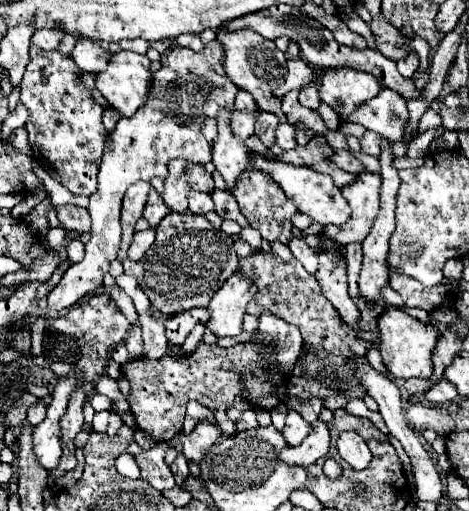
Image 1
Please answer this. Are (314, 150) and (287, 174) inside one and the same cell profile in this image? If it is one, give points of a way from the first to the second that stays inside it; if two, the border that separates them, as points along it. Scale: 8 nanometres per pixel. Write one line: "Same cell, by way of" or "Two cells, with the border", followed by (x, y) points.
Two cells, with the border (253, 156), (269, 158), (280, 162), (280, 164), (314, 169), (317, 173), (327, 174), (331, 177), (335, 185)

